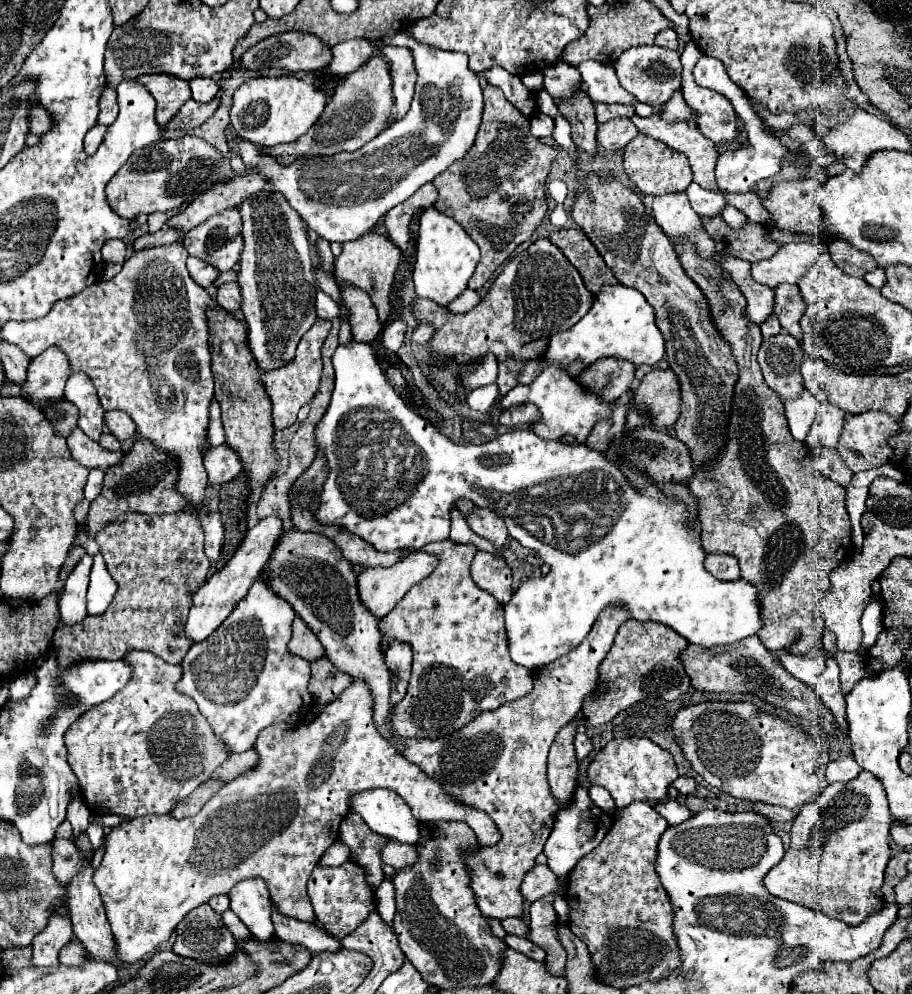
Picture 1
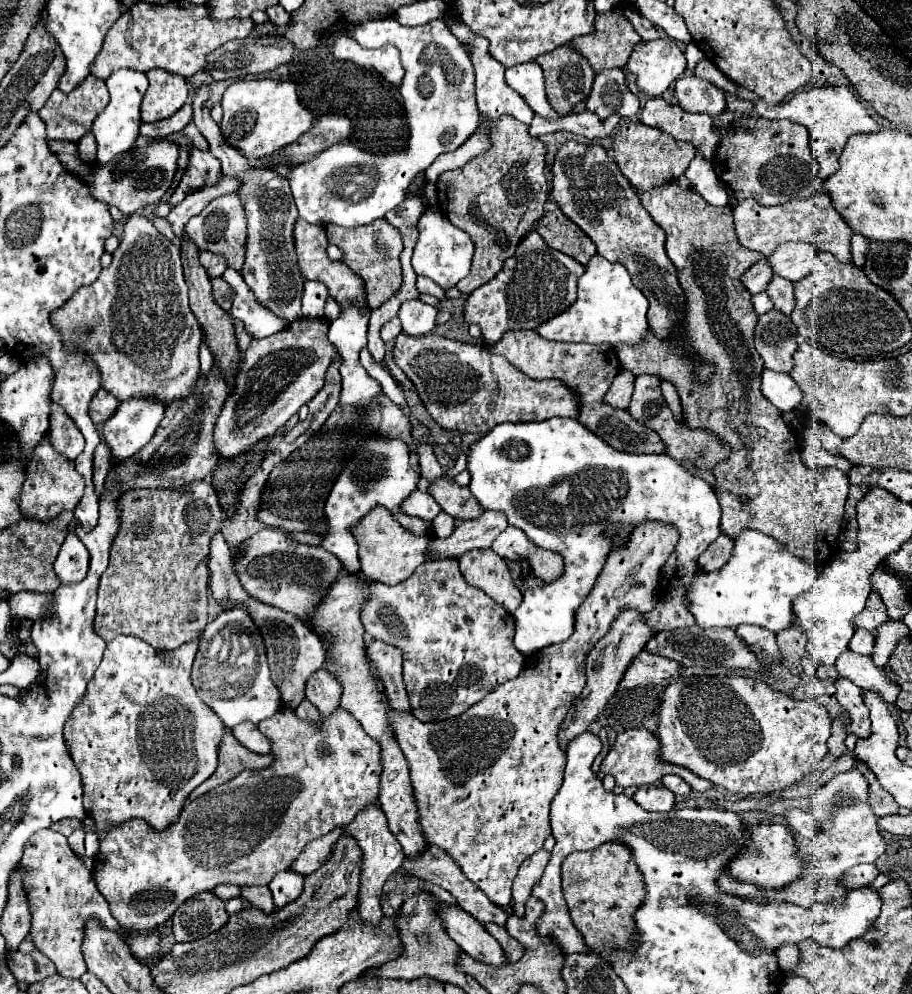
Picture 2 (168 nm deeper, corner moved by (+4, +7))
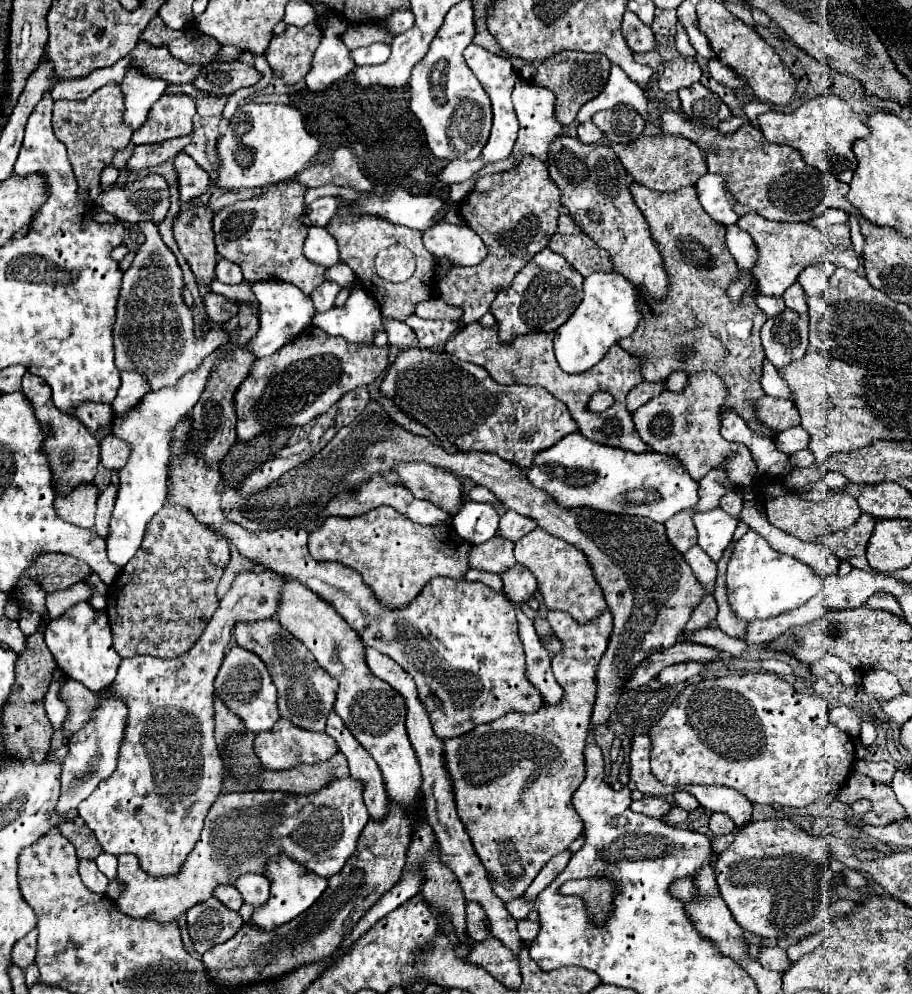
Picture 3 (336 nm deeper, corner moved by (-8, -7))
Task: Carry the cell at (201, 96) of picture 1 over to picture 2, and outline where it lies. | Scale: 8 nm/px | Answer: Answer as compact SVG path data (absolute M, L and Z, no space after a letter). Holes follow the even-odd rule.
M200 87L194 91L194 99L192 99L194 123L196 123L198 131L210 143L210 153L220 159L222 171L226 175L238 175L244 181L244 185L238 189L238 195L244 203L244 211L248 217L248 251L246 251L246 261L244 261L244 267L240 273L260 303L268 305L276 315L284 317L288 323L296 321L302 315L300 299L302 299L304 279L296 267L292 231L294 231L298 213L296 213L296 205L292 201L288 179L276 171L248 167L246 157L238 149L224 143L224 137L222 137L218 125L210 117L206 99L208 99L208 87Z

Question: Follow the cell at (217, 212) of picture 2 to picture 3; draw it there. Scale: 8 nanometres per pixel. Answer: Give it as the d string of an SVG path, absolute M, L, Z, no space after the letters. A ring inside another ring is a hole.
M286 181L268 187L268 191L258 199L236 201L214 215L212 223L216 251L224 259L240 265L244 281L256 283L264 279L280 279L296 285L304 295L310 295L326 281L326 267L304 257L308 227L298 221L298 217L304 213L304 193L304 185Z

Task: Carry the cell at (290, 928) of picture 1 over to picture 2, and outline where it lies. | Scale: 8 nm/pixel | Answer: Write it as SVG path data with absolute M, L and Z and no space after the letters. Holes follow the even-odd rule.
M242 885L240 887L240 899L252 903L254 907L272 913L274 911L274 903L272 903L272 893L268 887L252 887L252 885Z

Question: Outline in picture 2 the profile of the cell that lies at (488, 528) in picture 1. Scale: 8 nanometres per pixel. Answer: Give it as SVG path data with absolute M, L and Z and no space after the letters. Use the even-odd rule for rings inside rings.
M440 475L438 479L430 481L426 491L434 497L434 501L438 501L442 511L446 511L448 515L452 515L458 521L468 521L468 519L474 519L484 513L480 509L478 501L474 501L470 489L460 487L448 475Z

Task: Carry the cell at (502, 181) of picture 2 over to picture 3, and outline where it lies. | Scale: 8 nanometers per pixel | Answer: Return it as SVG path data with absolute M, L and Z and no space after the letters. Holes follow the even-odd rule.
M524 157L512 171L484 175L476 181L468 199L460 203L460 217L484 241L488 255L474 267L456 267L444 283L438 283L440 297L464 309L460 325L476 323L488 309L494 297L512 285L514 275L526 267L532 257L542 251L558 227L560 191L550 179L542 159Z

